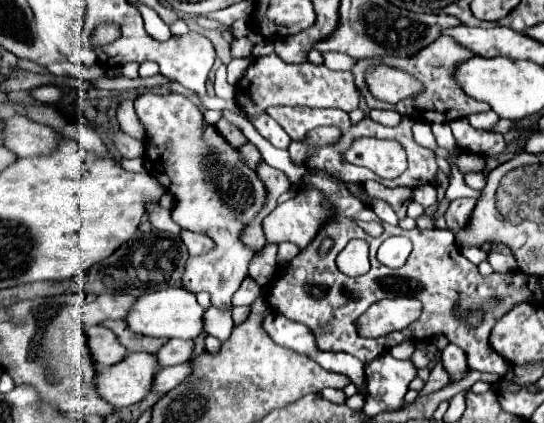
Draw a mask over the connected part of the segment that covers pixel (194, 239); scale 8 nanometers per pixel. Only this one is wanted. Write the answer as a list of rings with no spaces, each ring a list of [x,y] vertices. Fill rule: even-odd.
[[[182,230],[180,238],[182,238],[182,242],[186,244],[186,248],[192,256],[204,254],[212,248],[212,240],[206,234],[196,234],[196,232],[190,232],[190,230]]]

